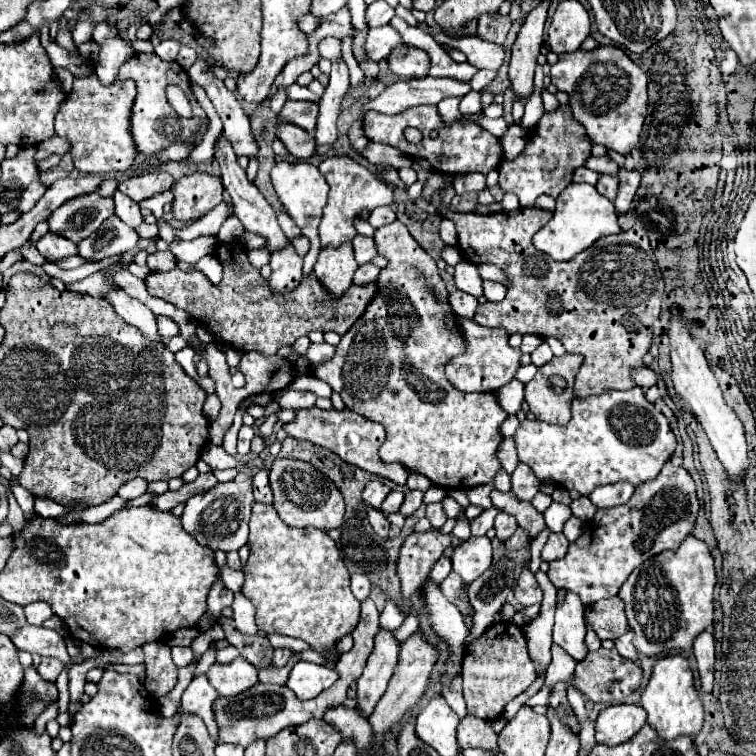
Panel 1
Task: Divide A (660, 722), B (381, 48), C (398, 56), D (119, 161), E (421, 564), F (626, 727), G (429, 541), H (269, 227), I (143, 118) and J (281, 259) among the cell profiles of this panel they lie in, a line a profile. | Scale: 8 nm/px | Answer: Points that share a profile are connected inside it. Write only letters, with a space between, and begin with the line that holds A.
A
B
C
D
E G
F
H
I
J

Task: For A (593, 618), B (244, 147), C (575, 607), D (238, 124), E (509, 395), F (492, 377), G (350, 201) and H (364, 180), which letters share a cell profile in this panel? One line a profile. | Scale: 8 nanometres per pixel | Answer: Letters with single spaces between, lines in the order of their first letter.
A
B D
C
E
F
G H

